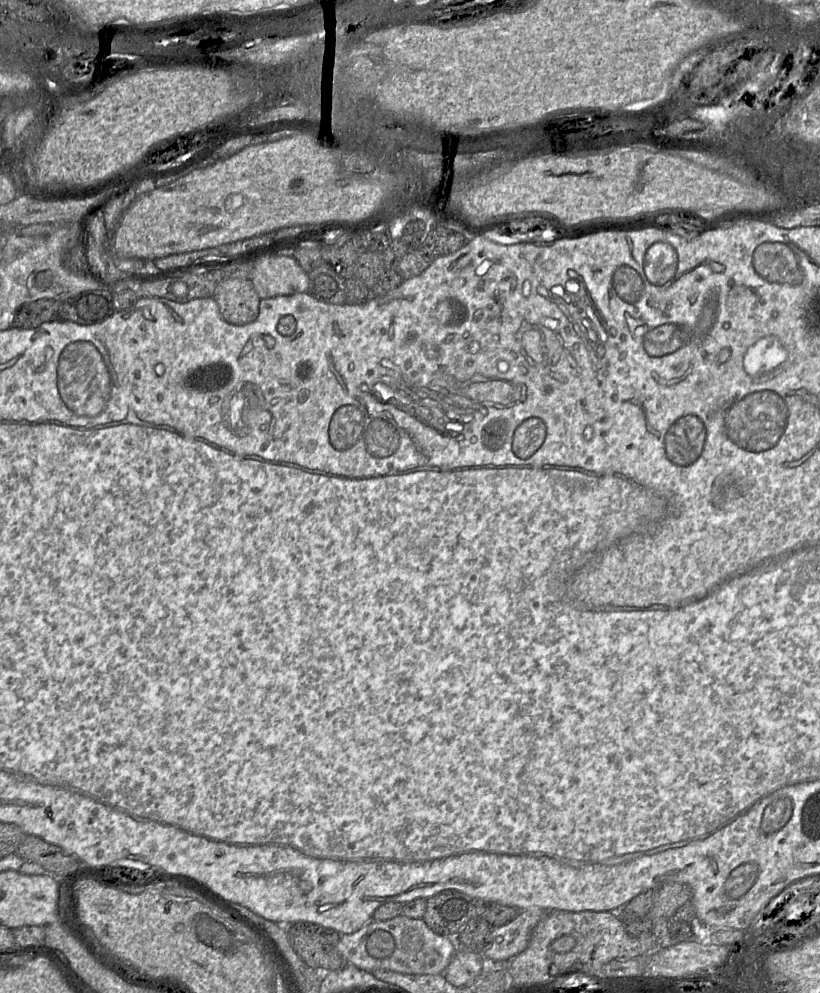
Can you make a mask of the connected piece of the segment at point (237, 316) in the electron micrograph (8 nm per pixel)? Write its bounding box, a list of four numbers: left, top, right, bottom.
[213,279,260,325]

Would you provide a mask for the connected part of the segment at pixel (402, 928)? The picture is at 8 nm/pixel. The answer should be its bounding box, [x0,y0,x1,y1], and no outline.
[335,915,457,975]

